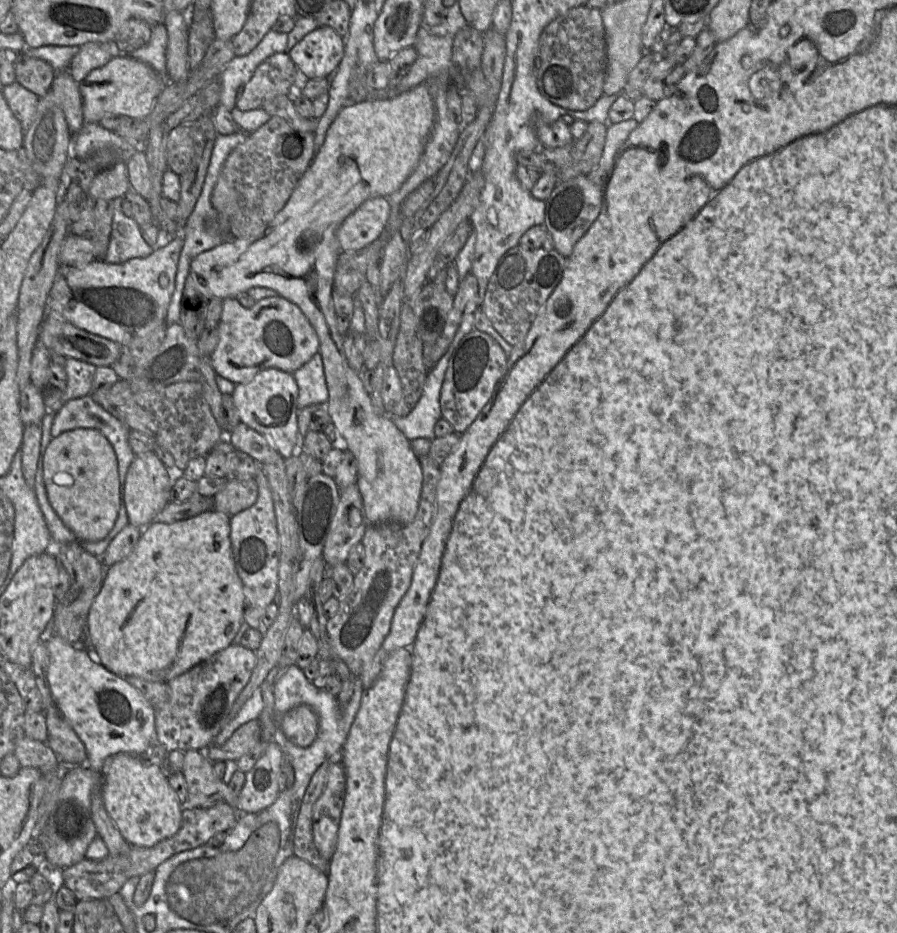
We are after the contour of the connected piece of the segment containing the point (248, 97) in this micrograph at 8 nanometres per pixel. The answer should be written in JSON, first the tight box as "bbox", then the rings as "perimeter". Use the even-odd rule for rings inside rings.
{"bbox":[235,52,308,111],"perimeter":[[[283,52],[263,61],[239,91],[235,107],[249,111],[261,108],[267,98],[300,94],[308,79],[297,70],[290,59]]]}

